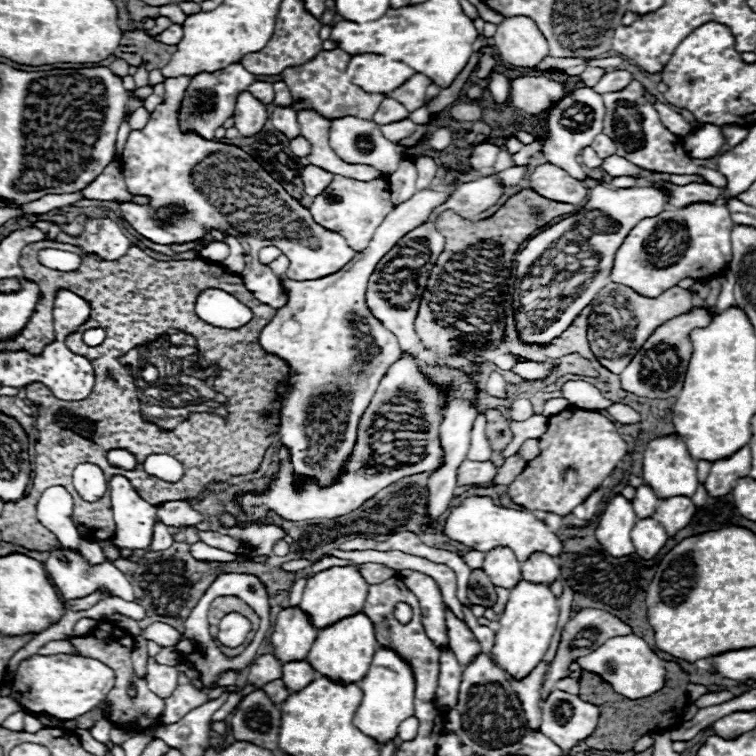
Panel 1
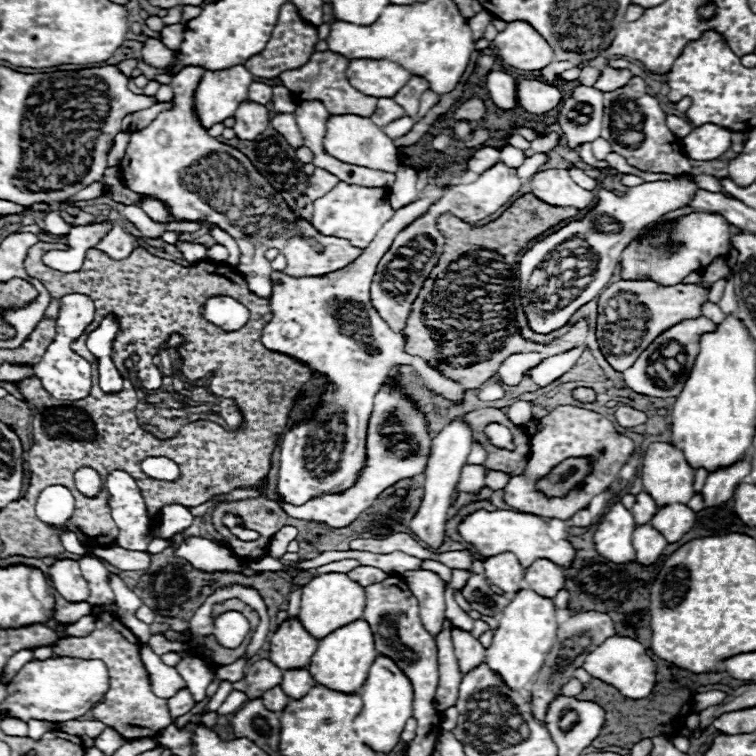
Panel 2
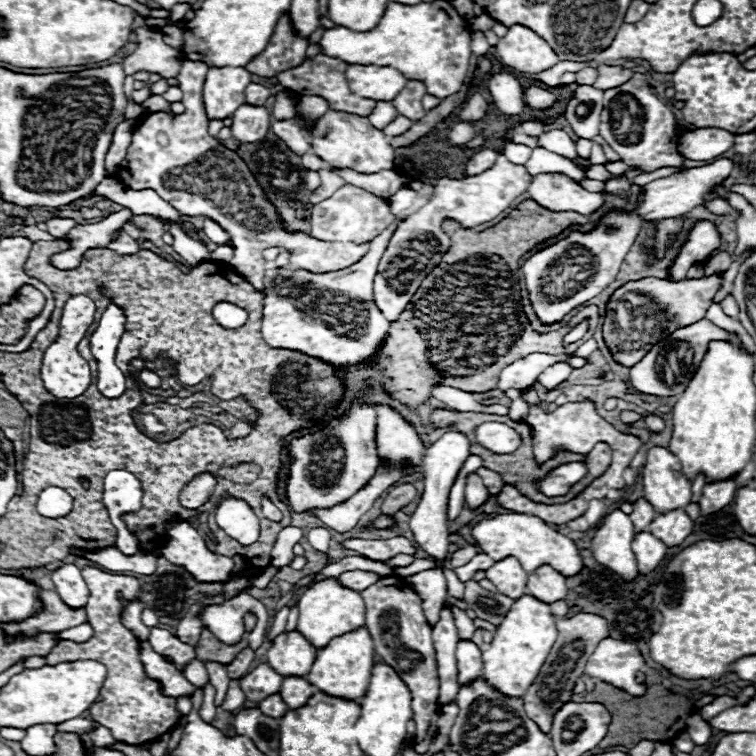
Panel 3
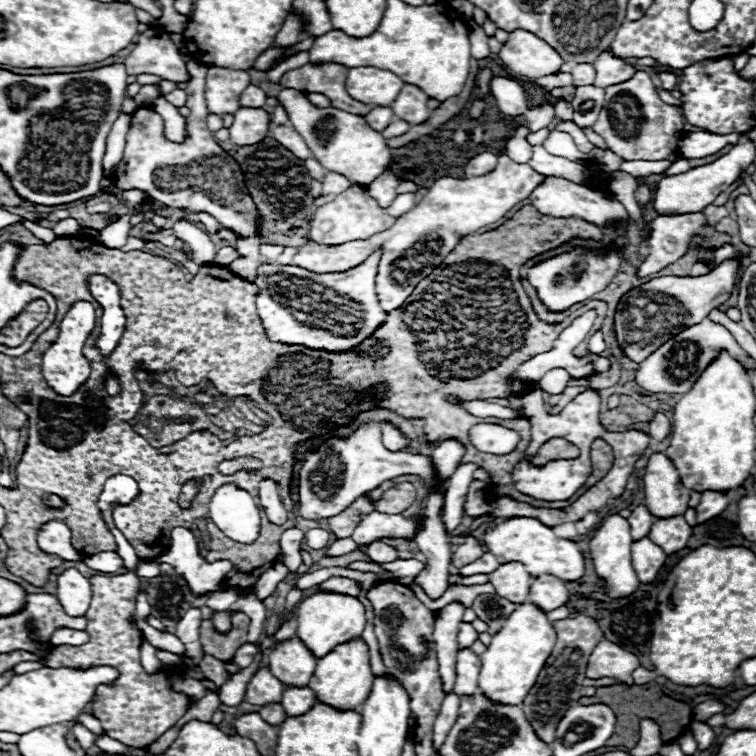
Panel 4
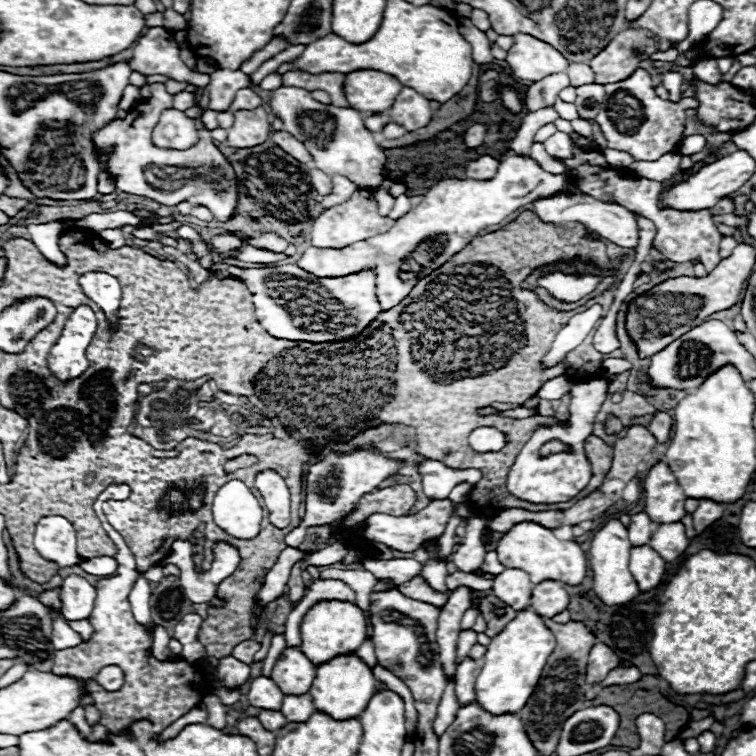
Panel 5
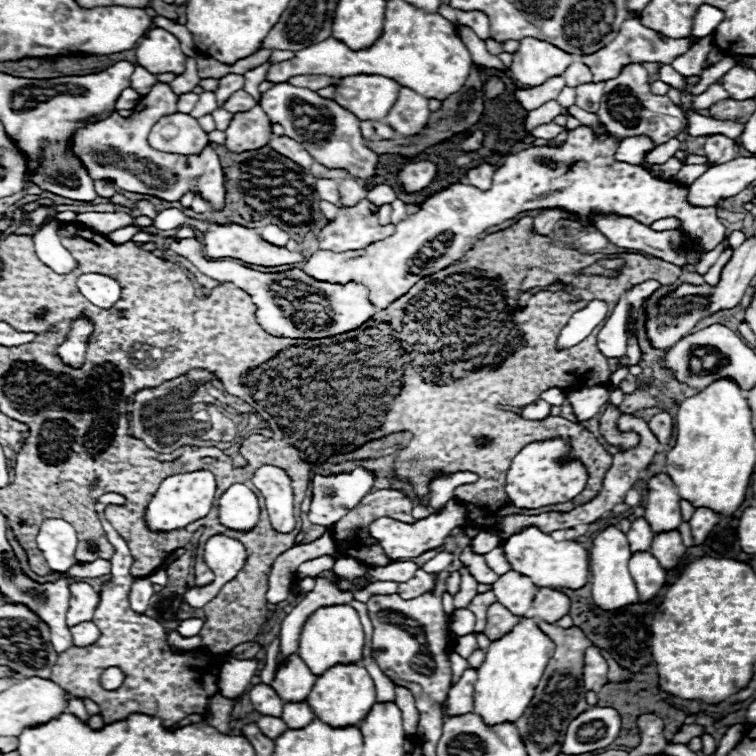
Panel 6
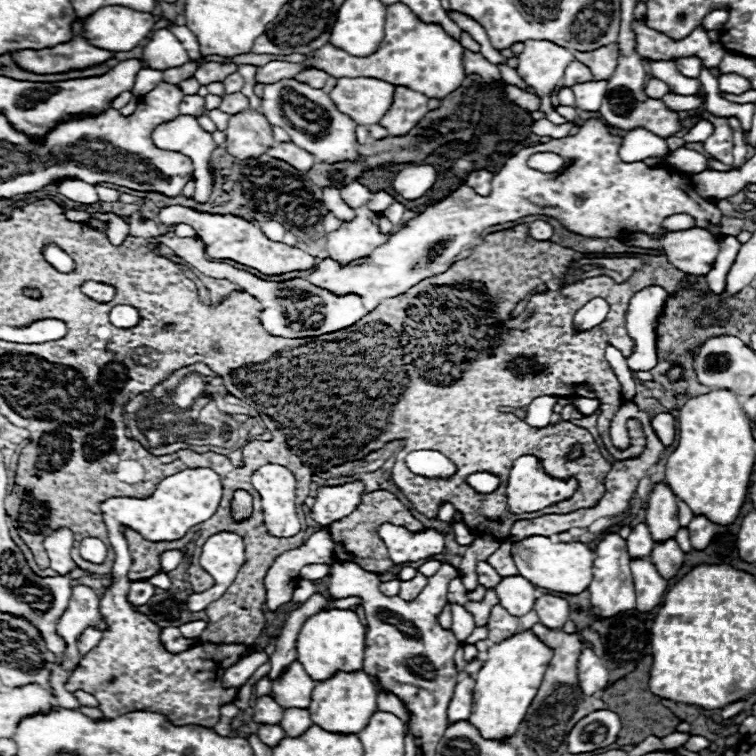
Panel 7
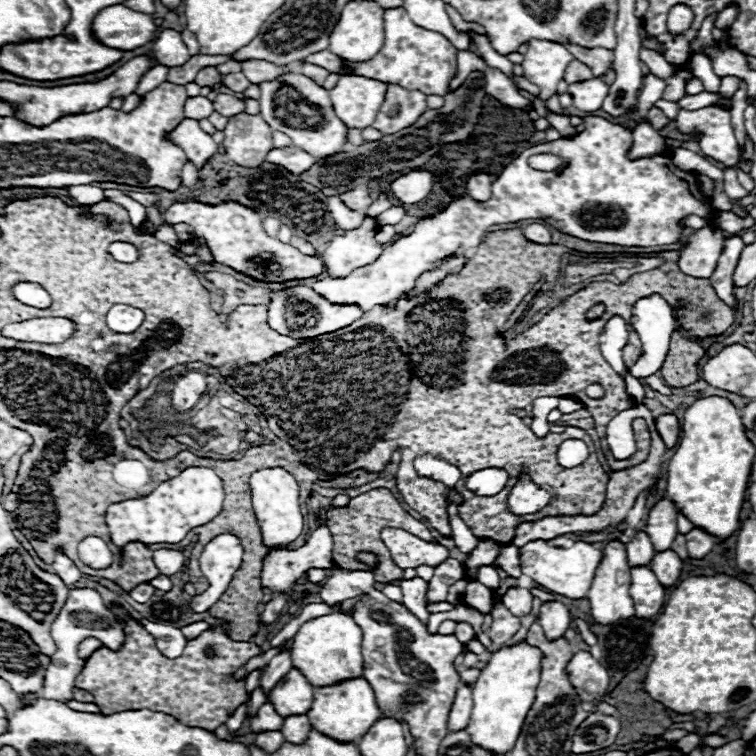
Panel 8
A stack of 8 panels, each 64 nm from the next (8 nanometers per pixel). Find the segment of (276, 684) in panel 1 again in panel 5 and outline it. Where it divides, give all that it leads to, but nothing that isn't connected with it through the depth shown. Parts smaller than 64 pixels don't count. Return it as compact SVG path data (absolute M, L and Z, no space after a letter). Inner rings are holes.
M260 710L258 720L260 720L262 724L266 724L266 728L268 728L268 730L272 730L272 732L274 732L274 730L278 730L278 728L282 728L282 724L286 724L286 722L288 722L280 710L278 710L278 712Z

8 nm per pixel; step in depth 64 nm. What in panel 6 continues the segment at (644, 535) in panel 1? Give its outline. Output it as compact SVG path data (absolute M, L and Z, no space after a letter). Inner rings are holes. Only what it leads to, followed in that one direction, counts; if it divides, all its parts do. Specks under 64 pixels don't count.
M634 552L630 558L630 574L634 576L640 602L652 600L666 582L666 570L650 552Z

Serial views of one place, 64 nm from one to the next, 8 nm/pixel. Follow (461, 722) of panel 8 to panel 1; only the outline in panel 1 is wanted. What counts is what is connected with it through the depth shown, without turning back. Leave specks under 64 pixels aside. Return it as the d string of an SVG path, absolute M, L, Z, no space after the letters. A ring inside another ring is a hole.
M446 606L446 626L448 626L448 638L450 638L450 648L454 648L454 654L456 654L456 660L466 666L476 654L480 654L480 644L476 642L472 630L462 622L458 620L450 608Z

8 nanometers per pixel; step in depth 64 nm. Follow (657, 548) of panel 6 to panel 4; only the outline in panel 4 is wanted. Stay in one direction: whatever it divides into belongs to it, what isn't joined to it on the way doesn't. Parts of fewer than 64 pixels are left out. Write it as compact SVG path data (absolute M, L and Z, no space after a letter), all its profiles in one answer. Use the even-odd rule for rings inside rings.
M670 516L670 518L658 518L654 522L654 528L650 528L650 540L666 554L678 552L686 546L688 538L692 536L692 526L684 520L684 516Z

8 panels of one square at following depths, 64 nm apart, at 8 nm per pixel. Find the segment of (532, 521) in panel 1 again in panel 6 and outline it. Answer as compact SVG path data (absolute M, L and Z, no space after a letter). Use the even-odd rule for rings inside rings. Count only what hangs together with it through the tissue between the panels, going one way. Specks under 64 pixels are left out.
M528 526L512 536L506 538L504 542L504 556L510 562L510 566L516 572L526 574L536 586L560 586L560 588L582 588L590 580L590 558L586 548L580 542L574 540L562 540L556 542L550 534Z

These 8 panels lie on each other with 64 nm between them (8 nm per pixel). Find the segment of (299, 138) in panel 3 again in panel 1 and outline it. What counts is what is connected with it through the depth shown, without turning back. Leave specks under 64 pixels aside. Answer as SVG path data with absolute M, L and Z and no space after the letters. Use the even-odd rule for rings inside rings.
M276 106L272 116L270 116L270 120L272 120L274 128L284 132L288 138L298 136L298 132L300 132L298 120L296 120L296 112L290 106Z

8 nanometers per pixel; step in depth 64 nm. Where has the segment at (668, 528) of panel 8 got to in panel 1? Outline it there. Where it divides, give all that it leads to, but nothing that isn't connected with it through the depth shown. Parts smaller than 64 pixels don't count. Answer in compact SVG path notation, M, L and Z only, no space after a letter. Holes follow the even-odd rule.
M676 434L656 438L646 446L646 450L644 450L644 480L648 486L654 488L658 498L692 496L696 492L696 486L698 486L696 462L690 456L686 444Z

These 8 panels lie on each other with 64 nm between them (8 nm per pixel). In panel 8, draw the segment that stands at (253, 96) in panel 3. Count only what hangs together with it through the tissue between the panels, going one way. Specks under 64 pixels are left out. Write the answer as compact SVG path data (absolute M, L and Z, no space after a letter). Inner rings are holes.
M218 94L214 100L214 110L224 116L234 116L244 110L244 102L234 94Z

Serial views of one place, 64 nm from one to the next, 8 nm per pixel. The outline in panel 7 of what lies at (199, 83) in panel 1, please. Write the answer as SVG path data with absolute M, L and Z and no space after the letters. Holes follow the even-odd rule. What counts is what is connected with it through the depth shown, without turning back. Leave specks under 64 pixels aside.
M230 74L230 76L226 76L226 80L222 84L224 84L224 94L240 92L244 86L244 78L240 74Z

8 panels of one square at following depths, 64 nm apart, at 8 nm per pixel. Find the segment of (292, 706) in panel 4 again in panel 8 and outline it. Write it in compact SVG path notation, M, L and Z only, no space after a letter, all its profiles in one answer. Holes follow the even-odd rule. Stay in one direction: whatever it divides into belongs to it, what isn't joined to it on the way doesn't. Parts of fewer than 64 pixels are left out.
M298 714L298 716L286 716L284 724L280 728L280 732L284 734L284 738L288 742L294 744L302 744L308 738L308 732L312 730L312 724L308 720L306 714Z

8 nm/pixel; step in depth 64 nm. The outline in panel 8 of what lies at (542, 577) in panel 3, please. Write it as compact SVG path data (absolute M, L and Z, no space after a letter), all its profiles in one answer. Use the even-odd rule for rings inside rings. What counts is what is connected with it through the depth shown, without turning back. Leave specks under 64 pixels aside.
M552 600L552 602L542 602L538 624L544 628L544 634L548 638L558 638L566 634L568 626L572 624L572 618L562 602Z

